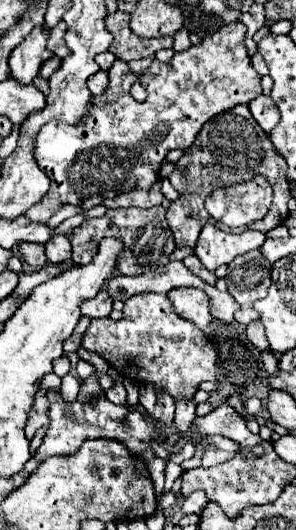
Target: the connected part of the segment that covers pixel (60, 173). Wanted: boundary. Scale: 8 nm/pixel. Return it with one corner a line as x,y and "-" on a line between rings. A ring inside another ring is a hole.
227,23
199,45
175,53
169,63
155,59
143,75
135,75
125,61
115,59
109,69
109,87
105,95
95,97
87,119
79,125
49,121
41,127
35,143
35,159
51,179
51,189
25,217
33,223
45,223
63,205
91,209
101,205
103,199
133,191
133,187
153,187
159,179
161,163
171,149
189,149
211,117
235,105
247,105
261,95
261,75
251,65
243,43
245,35
243,23
-
135,81
147,89
145,103
137,103
129,93

